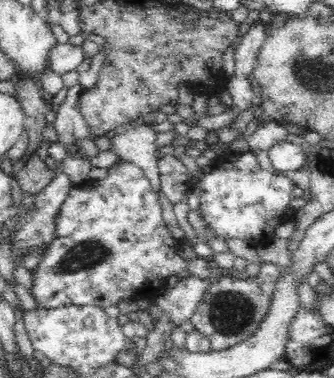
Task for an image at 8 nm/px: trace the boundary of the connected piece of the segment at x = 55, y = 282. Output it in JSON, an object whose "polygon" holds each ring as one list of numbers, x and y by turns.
{"polygon":[[116,159,104,179,93,180,85,185,73,186,64,203,61,203,55,219,52,241,42,256,37,270,31,272,32,288,29,292,36,299,37,308,46,310,60,307,116,306,122,299,140,301,154,299,164,291,167,279,188,270,200,279,210,277,214,266,207,258,184,260,176,254,183,241,175,239,162,218,162,205,158,193,152,189,140,167]]}

